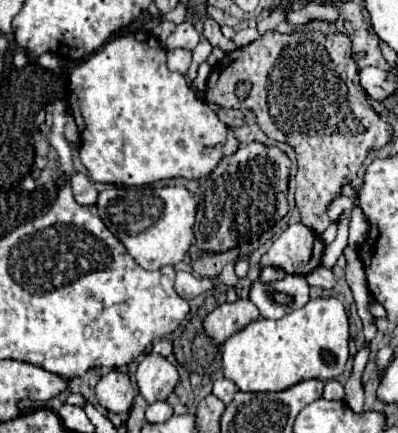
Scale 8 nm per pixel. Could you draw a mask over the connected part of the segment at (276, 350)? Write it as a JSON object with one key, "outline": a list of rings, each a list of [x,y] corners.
{"outline":[[[335,297],[311,299],[301,309],[285,315],[283,319],[257,319],[243,331],[235,333],[221,347],[223,351],[223,373],[233,379],[239,391],[285,391],[305,379],[329,381],[343,373],[349,357],[349,319],[343,303]]]}

